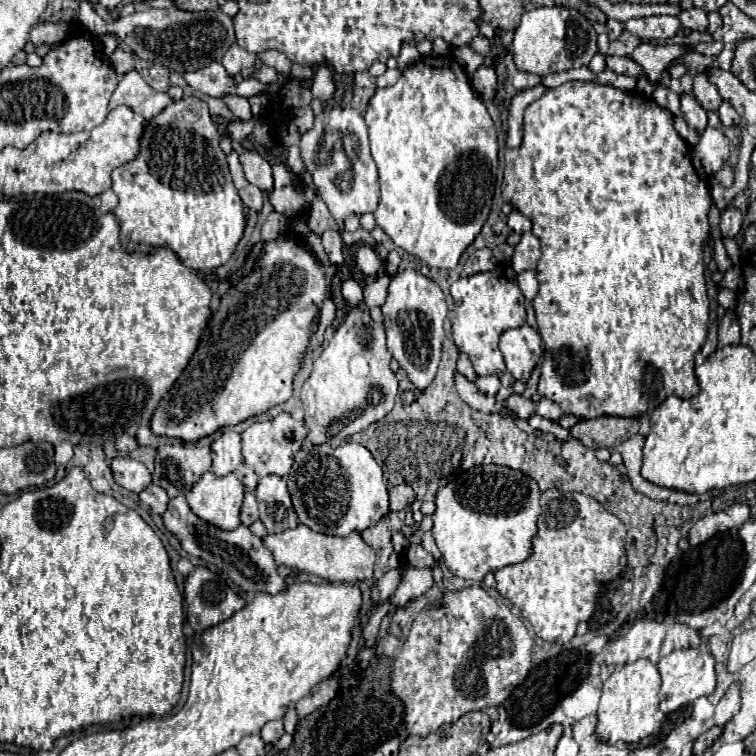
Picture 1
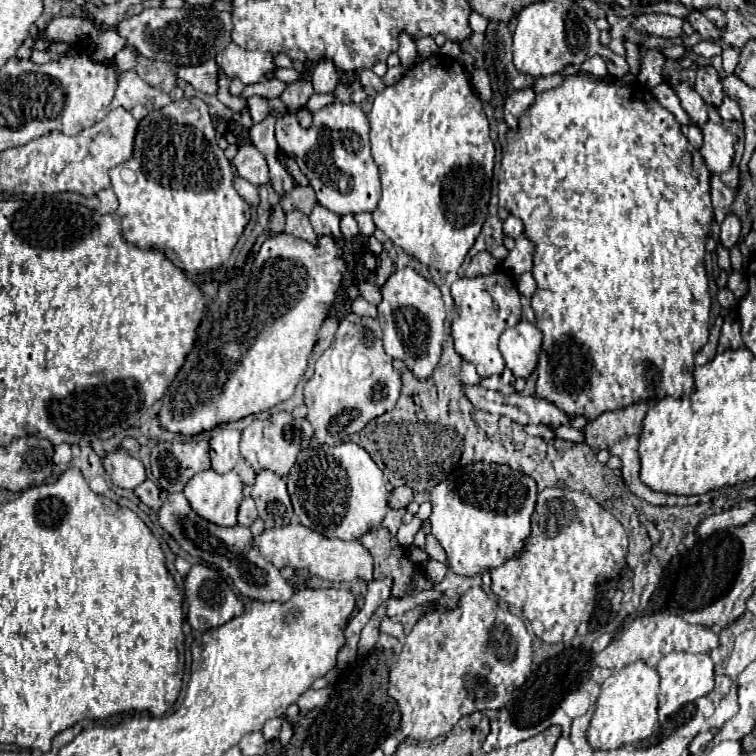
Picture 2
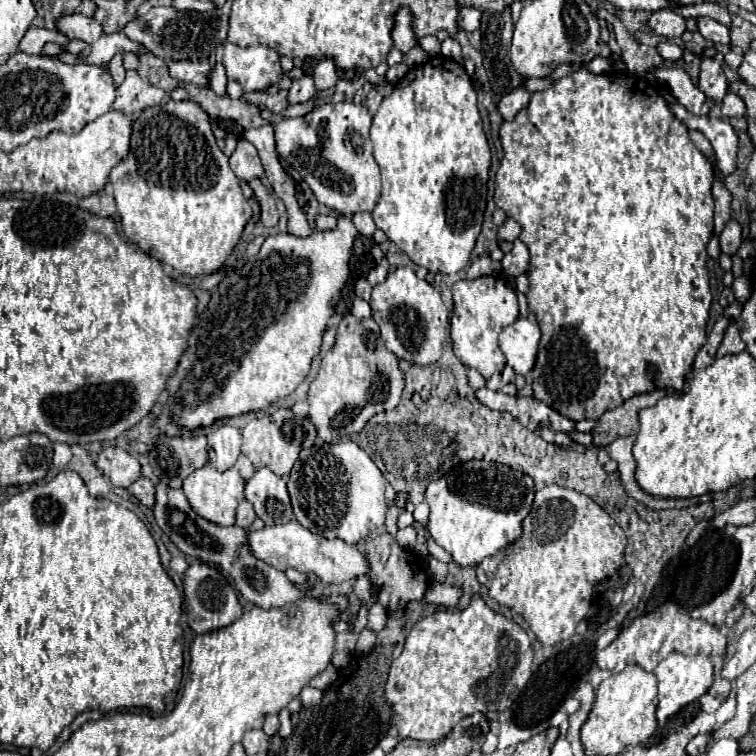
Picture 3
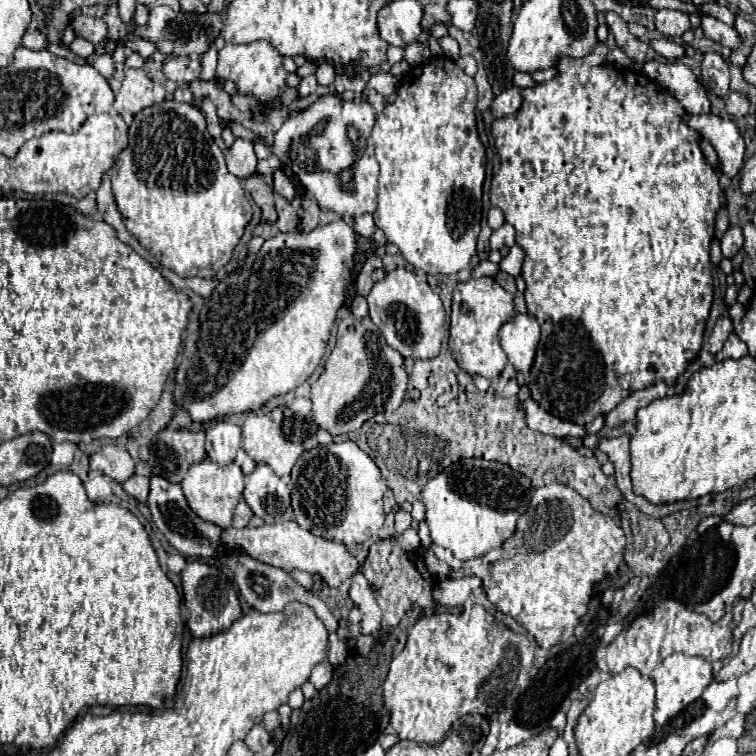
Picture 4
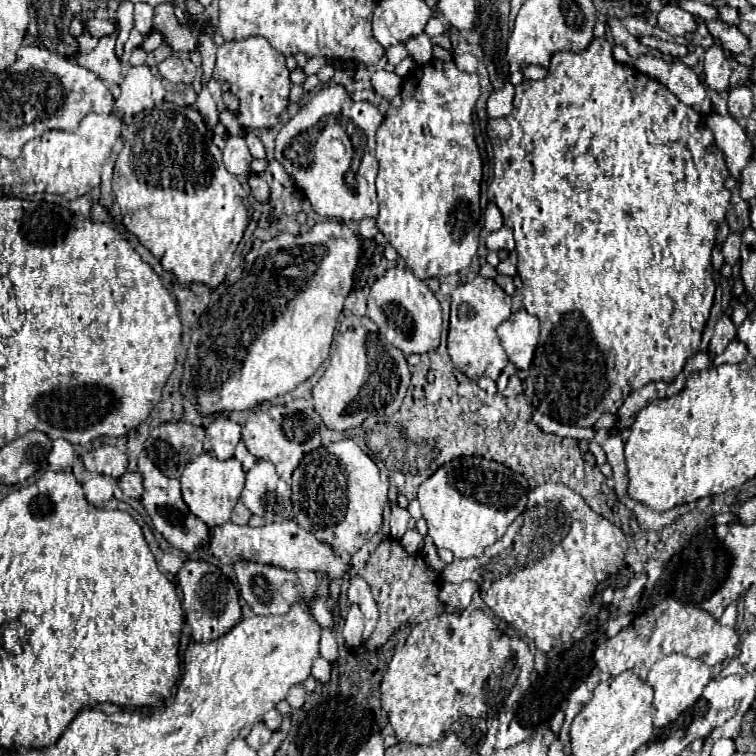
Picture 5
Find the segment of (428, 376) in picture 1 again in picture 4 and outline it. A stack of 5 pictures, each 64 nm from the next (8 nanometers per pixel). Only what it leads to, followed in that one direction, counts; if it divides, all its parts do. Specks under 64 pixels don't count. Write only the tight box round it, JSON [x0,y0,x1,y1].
[368,266,446,358]

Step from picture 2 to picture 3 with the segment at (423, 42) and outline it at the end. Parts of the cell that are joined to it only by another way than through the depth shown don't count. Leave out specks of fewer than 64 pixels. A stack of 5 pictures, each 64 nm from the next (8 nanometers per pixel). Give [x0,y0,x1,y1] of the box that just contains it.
[420,36,440,56]

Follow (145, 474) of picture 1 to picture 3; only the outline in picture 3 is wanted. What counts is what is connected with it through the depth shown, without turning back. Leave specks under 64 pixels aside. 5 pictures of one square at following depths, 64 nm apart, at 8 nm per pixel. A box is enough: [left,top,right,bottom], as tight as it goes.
[96,446,140,488]

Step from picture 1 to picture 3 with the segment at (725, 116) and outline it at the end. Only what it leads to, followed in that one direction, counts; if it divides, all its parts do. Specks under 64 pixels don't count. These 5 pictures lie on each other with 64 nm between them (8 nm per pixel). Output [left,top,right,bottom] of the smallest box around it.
[722,92,746,118]

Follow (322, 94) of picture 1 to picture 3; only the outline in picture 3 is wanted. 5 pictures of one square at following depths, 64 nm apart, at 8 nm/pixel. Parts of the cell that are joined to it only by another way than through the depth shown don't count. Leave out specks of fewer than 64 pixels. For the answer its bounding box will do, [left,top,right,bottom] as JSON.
[312,60,338,90]

